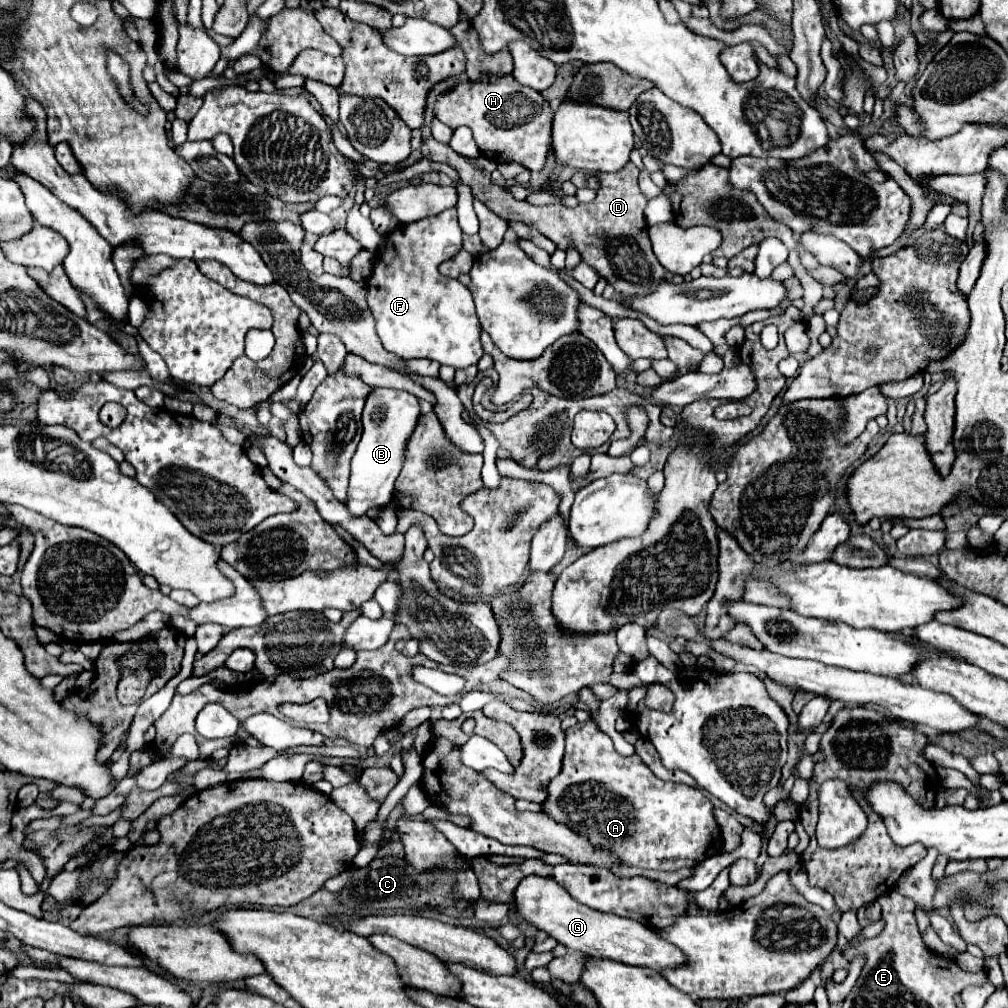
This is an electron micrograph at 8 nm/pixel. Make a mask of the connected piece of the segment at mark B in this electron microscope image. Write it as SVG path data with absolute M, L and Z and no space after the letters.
M375 387L365 399L363 437L351 461L351 481L347 493L347 509L351 515L365 515L371 507L385 507L393 497L393 483L405 463L407 441L419 421L419 399L407 391Z

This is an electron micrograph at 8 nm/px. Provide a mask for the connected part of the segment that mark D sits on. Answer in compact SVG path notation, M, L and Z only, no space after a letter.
M435 139L423 141L421 145L423 157L431 161L441 161L451 165L459 179L473 189L473 195L485 203L493 213L503 217L505 221L525 221L527 225L539 229L545 237L549 237L559 249L567 249L567 245L575 245L575 249L581 253L581 257L597 269L601 277L605 277L617 293L651 293L659 281L683 281L683 277L669 273L663 269L663 265L657 261L651 241L647 235L647 219L643 215L649 199L641 193L637 185L639 169L629 161L621 171L615 173L595 173L599 181L597 197L591 203L581 203L575 209L563 207L563 205L543 205L535 207L527 201L517 201L511 197L511 193L491 181L491 171L487 171L487 157L469 159L459 153L455 153L449 145L443 145Z

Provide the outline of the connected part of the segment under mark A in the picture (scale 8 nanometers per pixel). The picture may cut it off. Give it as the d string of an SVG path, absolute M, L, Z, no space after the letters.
M593 721L577 723L567 731L567 745L563 767L557 777L547 785L547 799L541 803L543 813L551 819L569 825L571 831L587 837L591 845L609 851L621 865L657 869L657 871L679 871L683 867L695 867L703 859L721 853L721 831L713 817L713 805L701 789L667 783L657 779L649 767L637 757L623 757L615 751L613 741L599 731Z

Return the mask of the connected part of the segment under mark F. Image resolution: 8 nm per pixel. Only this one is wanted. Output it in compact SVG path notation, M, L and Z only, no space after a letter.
M455 209L397 227L387 235L383 251L375 257L373 273L367 281L367 305L371 307L377 333L387 351L403 359L433 359L455 369L477 365L483 347L479 343L481 325L475 317L471 291L457 279L443 277L437 269L461 249L461 229Z

